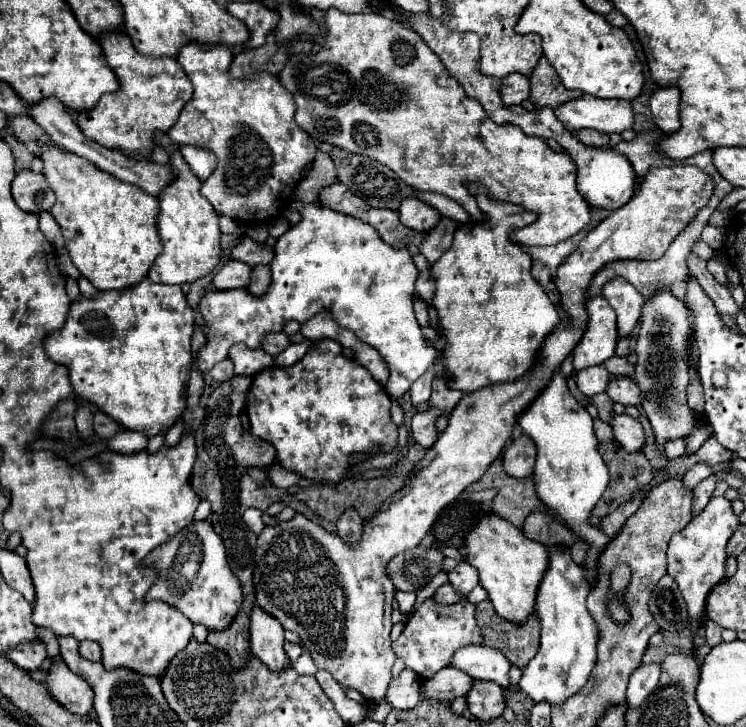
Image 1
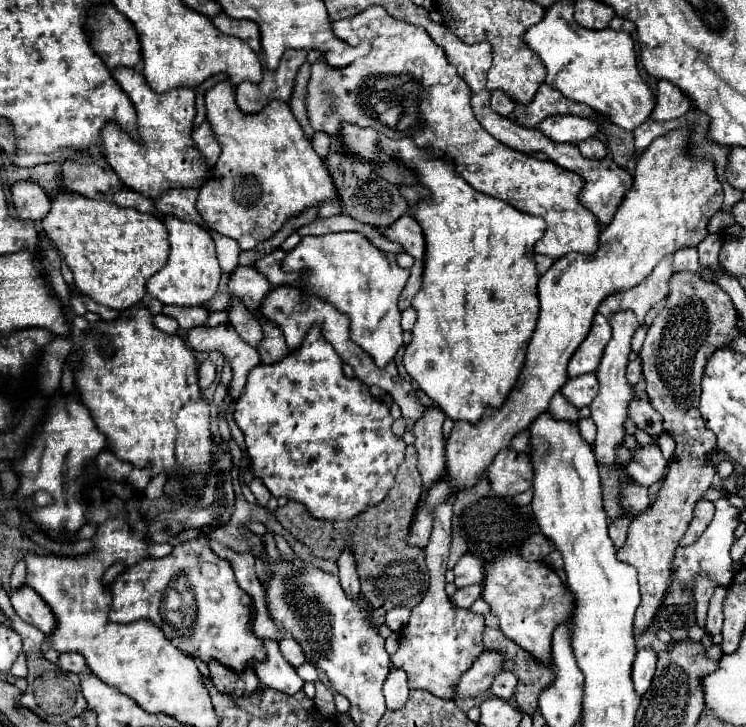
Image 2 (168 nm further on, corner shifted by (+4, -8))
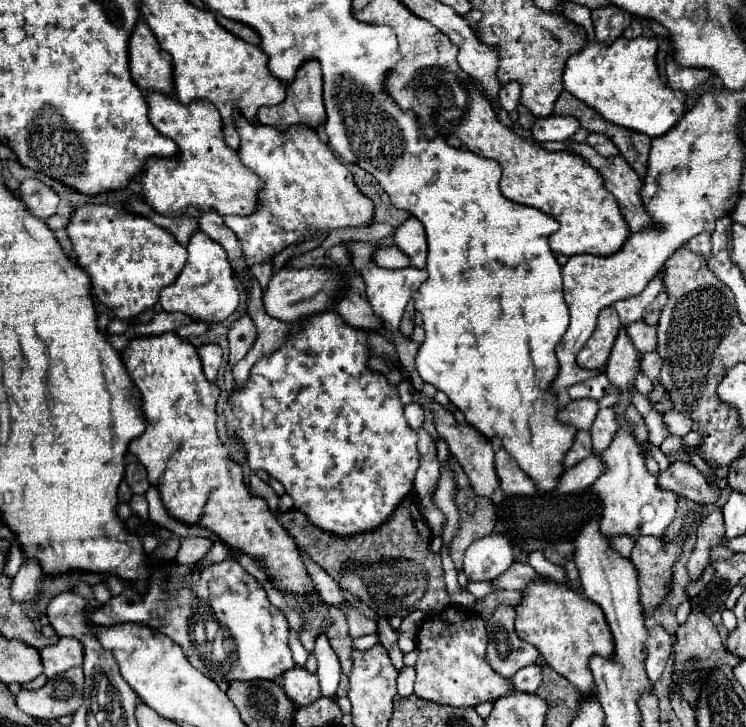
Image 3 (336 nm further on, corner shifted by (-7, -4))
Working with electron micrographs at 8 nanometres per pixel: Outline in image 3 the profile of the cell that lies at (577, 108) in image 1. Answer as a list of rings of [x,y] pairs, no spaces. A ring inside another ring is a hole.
[[[549,116],[549,118],[537,118],[531,126],[531,134],[537,142],[549,142],[549,140],[567,140],[571,134],[579,130],[579,122],[575,118],[567,116]]]

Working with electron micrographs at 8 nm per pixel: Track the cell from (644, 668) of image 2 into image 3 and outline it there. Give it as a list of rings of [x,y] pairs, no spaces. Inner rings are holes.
[[[653,626],[649,630],[645,648],[647,648],[645,672],[647,672],[647,676],[649,676],[651,682],[657,682],[661,678],[665,666],[667,666],[669,656],[671,656],[673,640],[671,640],[671,636],[669,636],[667,630],[663,630],[661,626]]]

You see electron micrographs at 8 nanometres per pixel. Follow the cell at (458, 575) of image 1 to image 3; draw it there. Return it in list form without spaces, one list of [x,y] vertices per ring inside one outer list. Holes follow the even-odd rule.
[[[501,534],[475,540],[465,552],[463,572],[469,580],[493,580],[515,562],[511,542]]]

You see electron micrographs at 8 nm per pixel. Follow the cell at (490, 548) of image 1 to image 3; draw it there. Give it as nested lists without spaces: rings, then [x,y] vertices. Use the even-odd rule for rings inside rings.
[[[545,580],[545,582],[529,584],[529,592],[525,590],[525,598],[523,598],[523,602],[519,606],[515,606],[515,612],[517,612],[517,620],[515,620],[517,636],[521,640],[533,644],[541,652],[541,658],[557,674],[565,676],[583,696],[595,694],[595,682],[593,682],[593,674],[589,670],[589,658],[593,654],[599,654],[603,658],[613,658],[613,634],[611,634],[611,630],[609,630],[599,606],[595,602],[591,602],[589,598],[585,598],[581,592],[575,592],[565,584]]]

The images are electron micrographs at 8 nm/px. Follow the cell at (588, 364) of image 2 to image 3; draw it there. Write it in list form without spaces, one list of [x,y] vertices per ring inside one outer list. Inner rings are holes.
[[[613,306],[603,308],[599,312],[595,332],[591,334],[591,338],[587,340],[583,350],[577,354],[577,364],[581,368],[589,368],[589,370],[603,368],[607,364],[607,358],[611,354],[619,328],[621,328],[621,324],[619,324],[619,316],[615,314],[615,308]]]

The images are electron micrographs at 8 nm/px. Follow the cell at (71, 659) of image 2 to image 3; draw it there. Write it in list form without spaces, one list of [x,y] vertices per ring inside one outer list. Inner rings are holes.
[[[59,638],[59,642],[41,650],[47,680],[55,680],[73,666],[83,664],[83,646],[75,638]]]

